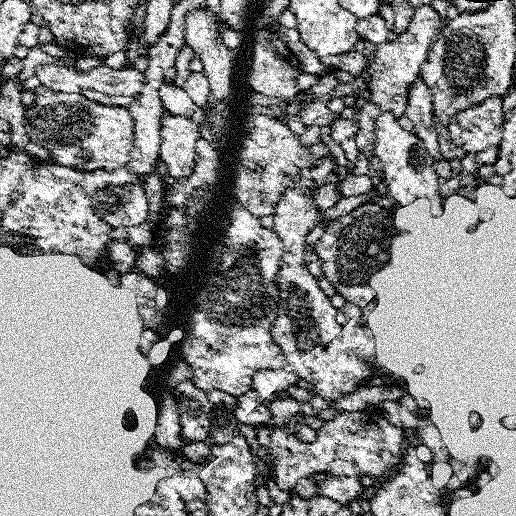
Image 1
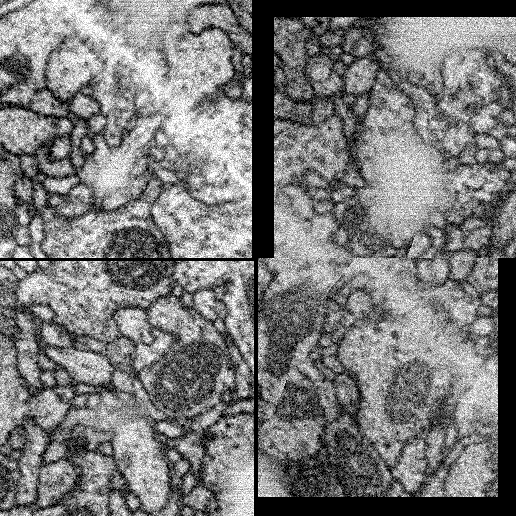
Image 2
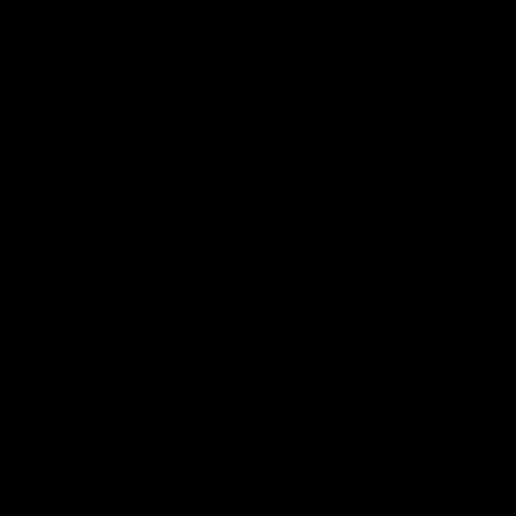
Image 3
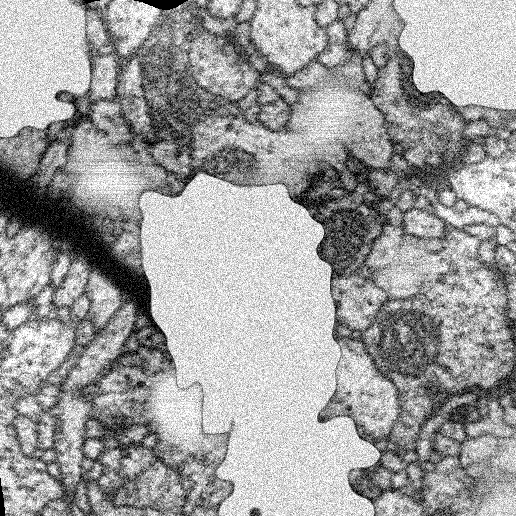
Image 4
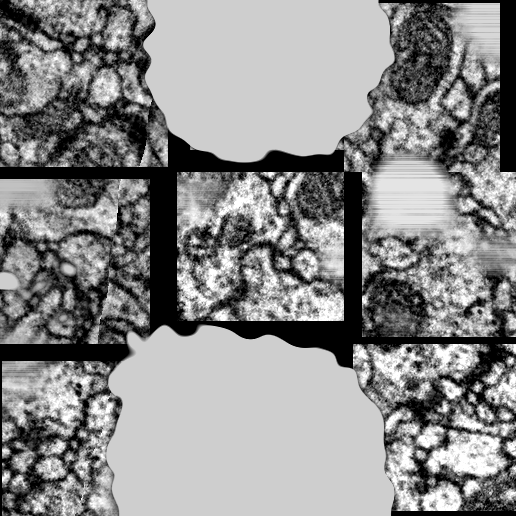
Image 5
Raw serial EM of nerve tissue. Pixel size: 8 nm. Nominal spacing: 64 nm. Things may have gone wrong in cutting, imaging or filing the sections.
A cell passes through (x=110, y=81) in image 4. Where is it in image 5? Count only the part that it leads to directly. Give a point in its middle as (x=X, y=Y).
(x=118, y=35)

